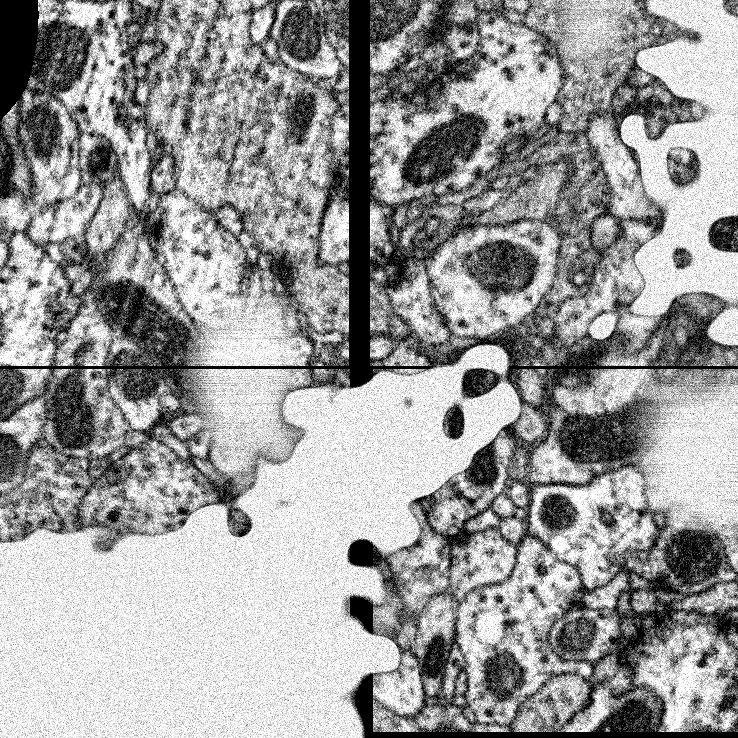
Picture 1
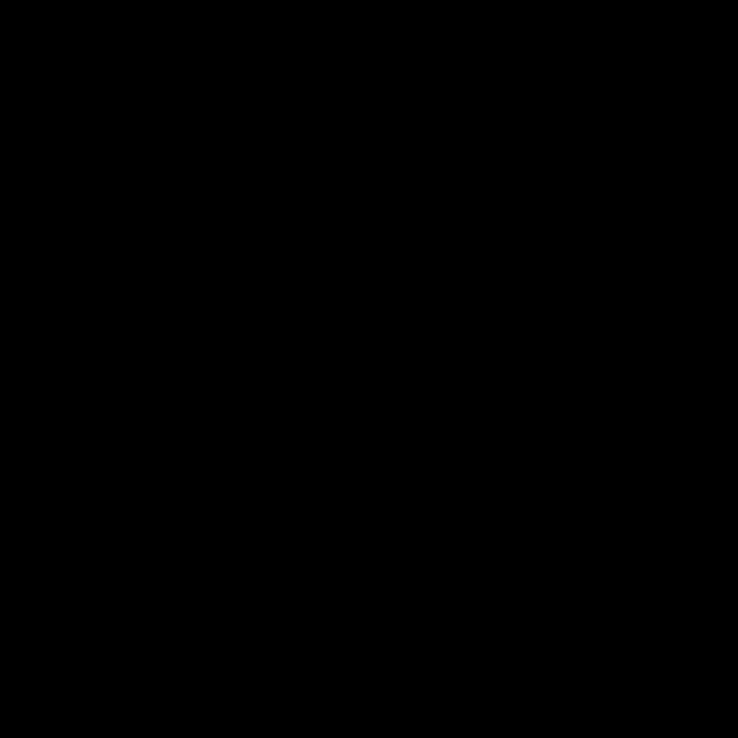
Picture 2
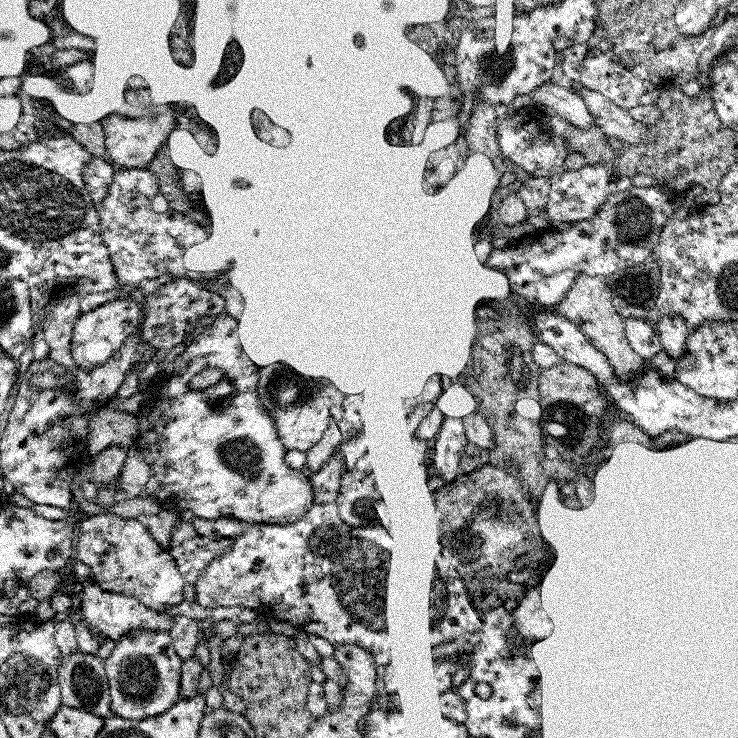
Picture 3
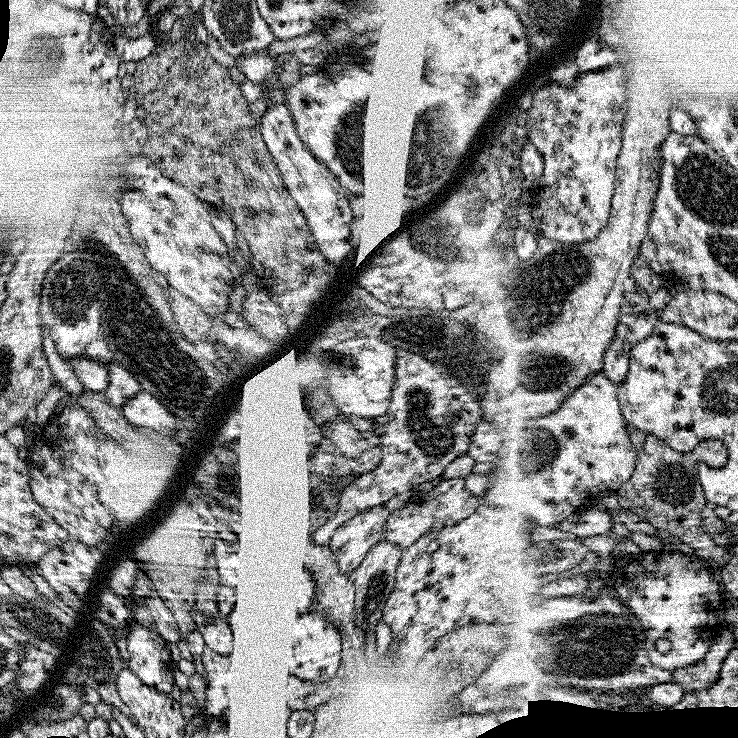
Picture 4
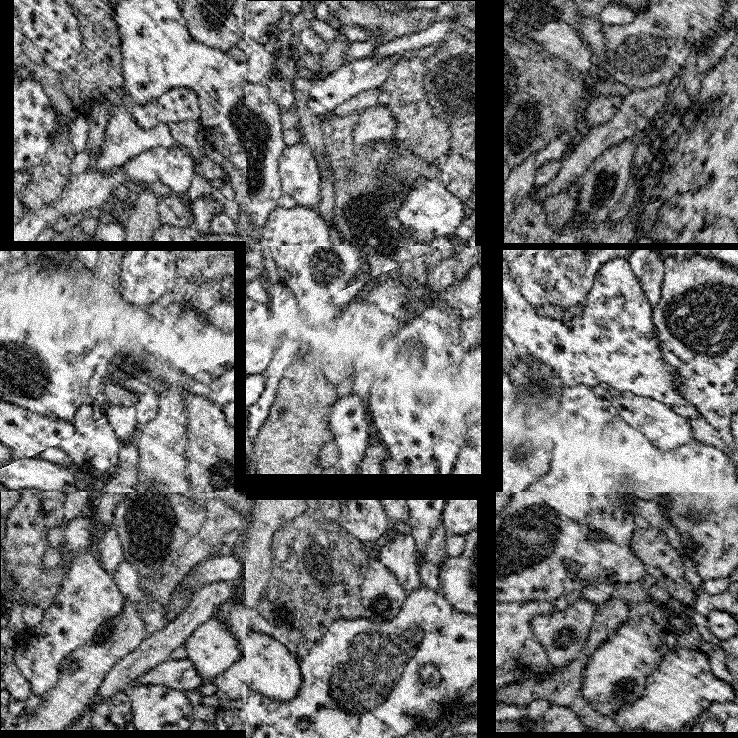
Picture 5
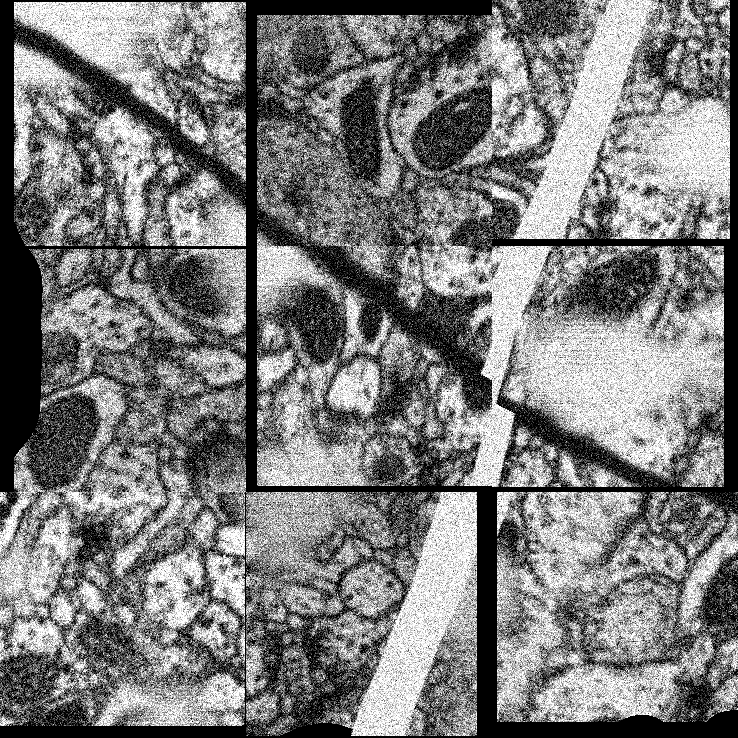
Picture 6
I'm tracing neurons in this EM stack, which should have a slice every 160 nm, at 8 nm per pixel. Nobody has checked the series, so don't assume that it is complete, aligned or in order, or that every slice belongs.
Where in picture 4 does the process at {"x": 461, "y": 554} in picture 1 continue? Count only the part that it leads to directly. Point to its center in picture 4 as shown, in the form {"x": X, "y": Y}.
{"x": 444, "y": 506}

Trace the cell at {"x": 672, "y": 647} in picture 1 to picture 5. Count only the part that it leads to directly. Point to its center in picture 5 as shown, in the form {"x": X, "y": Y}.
{"x": 678, "y": 694}

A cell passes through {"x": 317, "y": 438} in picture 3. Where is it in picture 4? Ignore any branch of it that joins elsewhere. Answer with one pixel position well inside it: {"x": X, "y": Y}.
{"x": 558, "y": 314}

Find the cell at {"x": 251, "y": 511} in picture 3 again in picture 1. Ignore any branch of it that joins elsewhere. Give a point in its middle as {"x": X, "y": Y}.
{"x": 593, "y": 529}

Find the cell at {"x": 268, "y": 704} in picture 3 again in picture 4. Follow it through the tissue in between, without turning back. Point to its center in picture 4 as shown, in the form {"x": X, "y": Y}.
{"x": 450, "y": 663}

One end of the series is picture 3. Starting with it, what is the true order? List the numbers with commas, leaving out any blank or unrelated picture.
3, 5, 6, 4, 1

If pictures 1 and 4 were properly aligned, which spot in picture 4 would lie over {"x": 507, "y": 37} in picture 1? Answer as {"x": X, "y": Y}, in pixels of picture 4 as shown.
{"x": 479, "y": 1}

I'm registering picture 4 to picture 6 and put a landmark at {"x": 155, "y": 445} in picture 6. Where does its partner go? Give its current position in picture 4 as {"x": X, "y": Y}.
{"x": 7, "y": 451}

